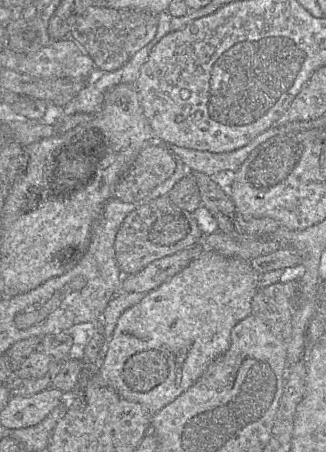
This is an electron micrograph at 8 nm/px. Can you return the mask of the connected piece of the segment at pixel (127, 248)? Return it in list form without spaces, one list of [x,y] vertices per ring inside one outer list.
[[[163,195],[126,216],[115,239],[116,262],[124,276],[133,275],[156,260],[194,245],[203,237],[193,212],[181,209],[168,195]]]

